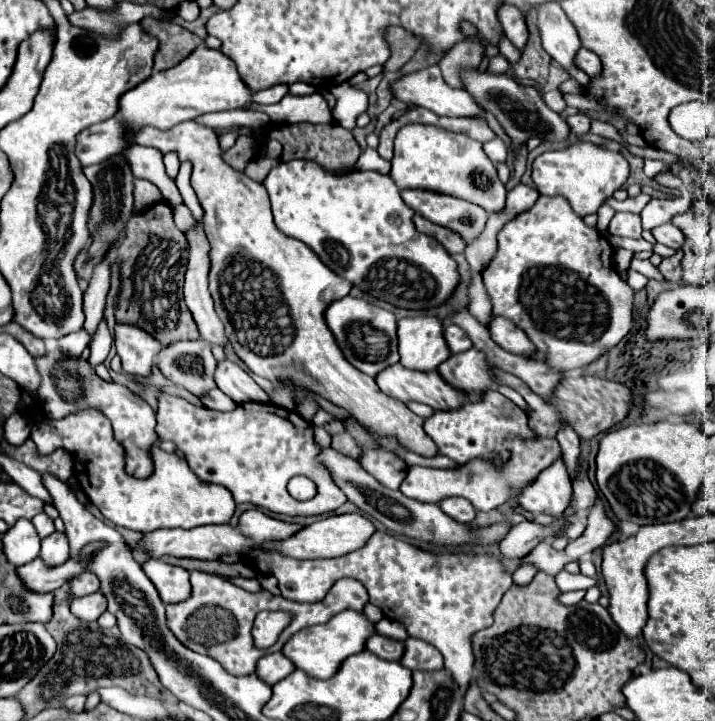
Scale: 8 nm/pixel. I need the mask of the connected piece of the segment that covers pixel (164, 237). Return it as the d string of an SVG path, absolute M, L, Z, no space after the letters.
M168 202L146 208L140 216L132 216L126 236L118 246L120 292L116 296L114 314L118 322L128 322L148 330L162 344L174 340L198 340L198 326L184 306L182 286L188 268L188 240L176 228Z

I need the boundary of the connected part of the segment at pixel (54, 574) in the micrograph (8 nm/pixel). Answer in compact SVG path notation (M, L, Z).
M40 558L16 568L16 574L24 582L24 588L32 590L34 594L52 592L52 590L60 588L64 582L68 582L68 578L72 578L80 572L82 572L82 566L78 562L68 560L64 566L48 568L42 564Z

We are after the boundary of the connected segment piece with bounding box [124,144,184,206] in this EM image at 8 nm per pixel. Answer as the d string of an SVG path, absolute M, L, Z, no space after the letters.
M134 144L124 152L124 155L136 178L150 180L156 186L160 186L160 192L164 194L164 198L168 202L172 202L176 206L184 204L174 180L164 170L160 150L150 146Z

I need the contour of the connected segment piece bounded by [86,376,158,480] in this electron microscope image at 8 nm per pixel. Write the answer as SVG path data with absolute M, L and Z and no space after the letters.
M98 376L86 378L90 382L94 382L92 386L96 386L94 398L92 402L86 402L90 406L96 406L98 410L102 410L102 414L108 416L112 428L114 428L114 438L116 442L122 444L124 448L124 470L134 476L134 478L148 478L152 474L152 446L158 442L156 436L156 416L152 412L152 408L136 394L132 394L128 388L118 386L118 384L106 384L102 382Z

